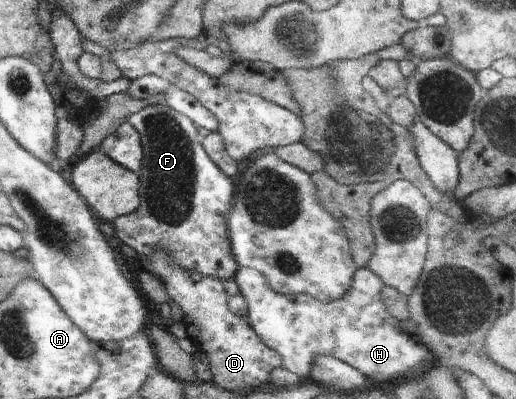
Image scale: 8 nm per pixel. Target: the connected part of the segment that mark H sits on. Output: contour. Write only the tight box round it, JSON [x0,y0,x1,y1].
[233,266,430,382]

